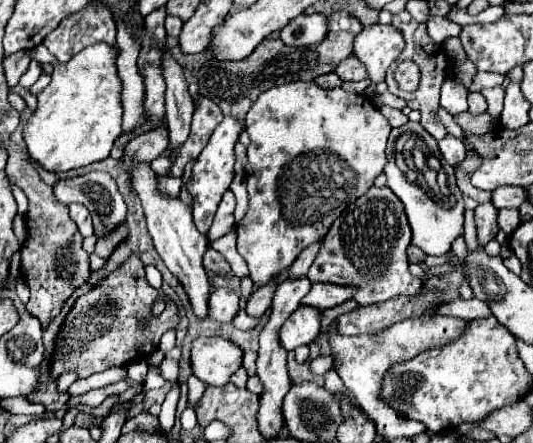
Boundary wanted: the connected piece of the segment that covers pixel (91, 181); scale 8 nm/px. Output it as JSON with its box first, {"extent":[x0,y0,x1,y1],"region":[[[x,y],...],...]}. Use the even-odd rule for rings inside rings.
{"extent":[53,171,125,235],"region":[[[91,171],[87,175],[77,175],[77,177],[69,177],[69,179],[59,179],[53,185],[53,193],[57,197],[57,201],[61,201],[63,205],[69,203],[81,203],[87,205],[87,209],[91,211],[93,219],[95,219],[95,235],[103,235],[113,231],[113,227],[117,227],[121,221],[125,221],[125,201],[117,189],[117,183],[113,181],[113,177],[109,173],[99,173],[99,171]]]}

